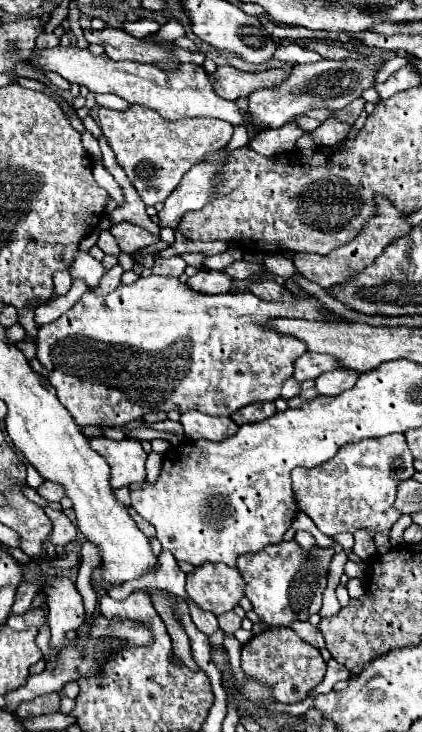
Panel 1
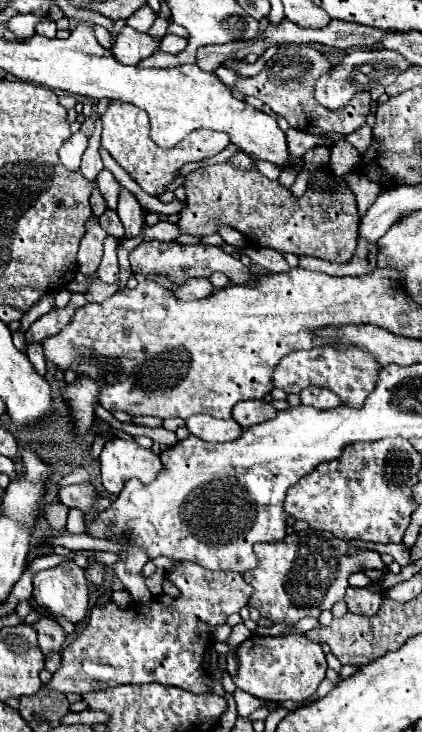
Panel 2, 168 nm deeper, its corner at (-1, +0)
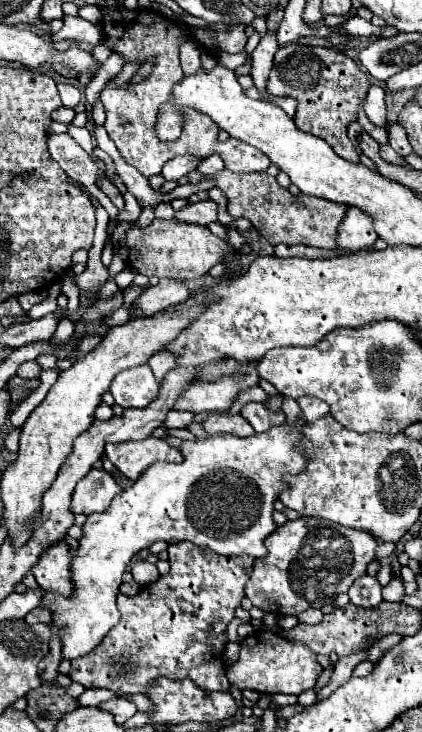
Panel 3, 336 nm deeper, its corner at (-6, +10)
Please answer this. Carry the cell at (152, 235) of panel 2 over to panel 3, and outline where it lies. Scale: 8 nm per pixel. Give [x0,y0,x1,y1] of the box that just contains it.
[175,200,217,226]

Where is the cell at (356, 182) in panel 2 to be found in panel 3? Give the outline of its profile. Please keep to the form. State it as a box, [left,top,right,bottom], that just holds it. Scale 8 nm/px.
[267,42,369,164]

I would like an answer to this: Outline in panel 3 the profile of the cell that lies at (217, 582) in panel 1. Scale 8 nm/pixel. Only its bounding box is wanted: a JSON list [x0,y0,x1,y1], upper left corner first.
[69,542,253,692]

